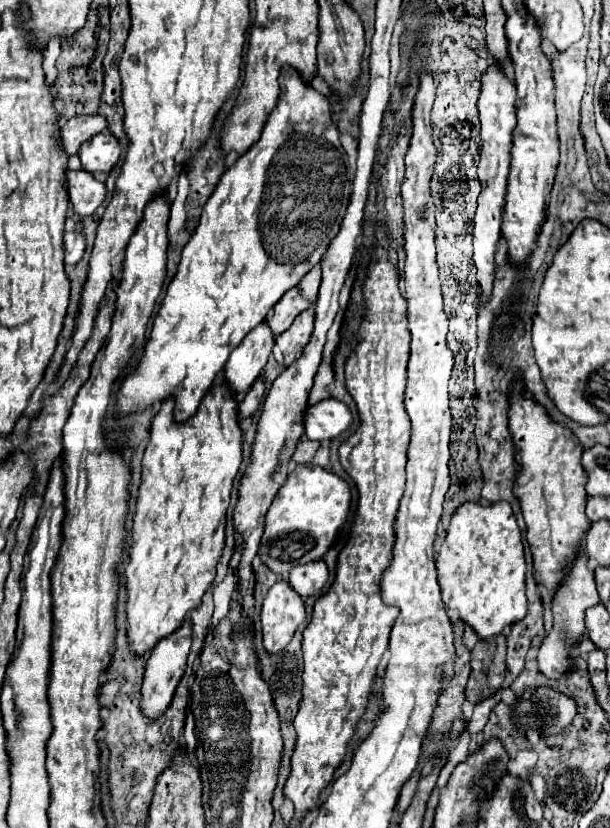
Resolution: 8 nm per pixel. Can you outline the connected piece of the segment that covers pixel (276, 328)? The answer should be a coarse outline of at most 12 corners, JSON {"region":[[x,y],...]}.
{"region":[[290,288],[266,318],[274,336],[288,330],[310,306]]}

